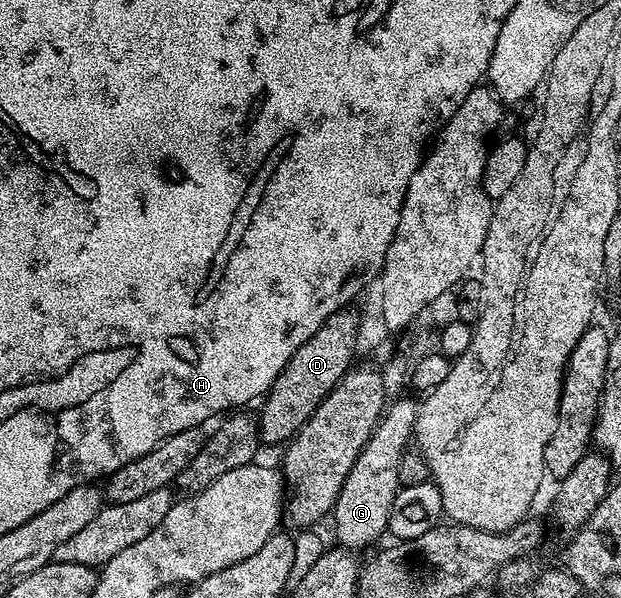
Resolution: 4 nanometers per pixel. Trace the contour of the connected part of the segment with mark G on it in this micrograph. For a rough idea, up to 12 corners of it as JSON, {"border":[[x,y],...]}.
{"border":[[417,400],[389,402],[330,512],[353,553],[385,538]]}

